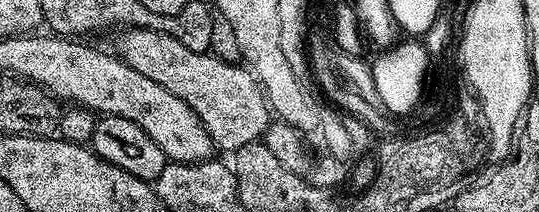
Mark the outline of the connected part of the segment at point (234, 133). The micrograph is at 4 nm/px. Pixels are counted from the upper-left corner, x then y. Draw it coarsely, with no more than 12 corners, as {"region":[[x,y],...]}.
{"region":[[150,27],[122,62],[187,103],[215,148],[265,136],[272,112],[245,66]]}

